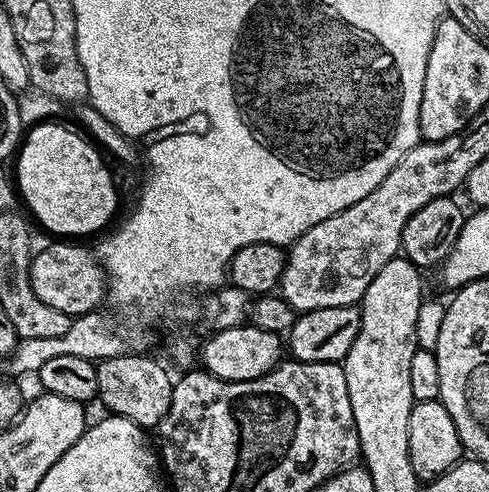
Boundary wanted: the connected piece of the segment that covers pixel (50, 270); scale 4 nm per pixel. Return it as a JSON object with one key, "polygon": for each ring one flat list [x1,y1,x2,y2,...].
{"polygon":[[57,242,61,244,49,244,46,248,38,247,33,253,31,264,31,286,35,289,42,302,47,306,59,310,63,314,72,316,87,315,89,312,96,312,101,308,100,304,107,300,107,273,98,257,93,256,84,248,81,242]]}

